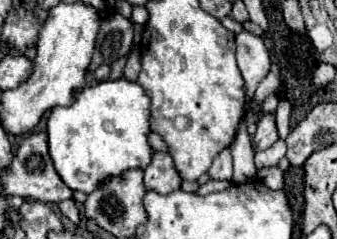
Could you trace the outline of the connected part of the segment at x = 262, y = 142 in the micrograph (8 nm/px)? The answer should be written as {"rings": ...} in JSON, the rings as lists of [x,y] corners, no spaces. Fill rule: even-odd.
{"rings":[[[263,114],[263,118],[259,120],[259,126],[257,126],[257,134],[255,134],[257,150],[269,148],[277,138],[279,138],[279,134],[277,134],[277,126],[275,126],[275,114]]]}

